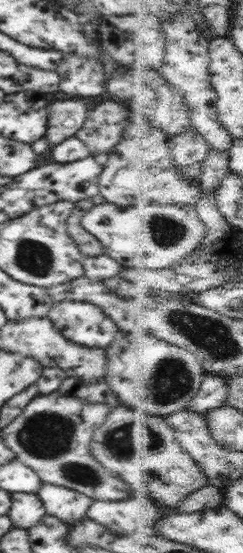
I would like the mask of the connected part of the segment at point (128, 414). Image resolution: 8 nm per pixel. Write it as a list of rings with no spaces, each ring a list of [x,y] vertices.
[[[67,376],[57,391],[91,404],[110,404],[112,411],[106,424],[93,435],[91,453],[115,478],[126,482],[131,487],[132,494],[148,494],[162,506],[176,508],[194,492],[211,485],[211,479],[202,465],[185,450],[177,436],[177,430],[169,424],[167,418],[130,410],[114,396],[104,378],[86,383],[80,378]]]

